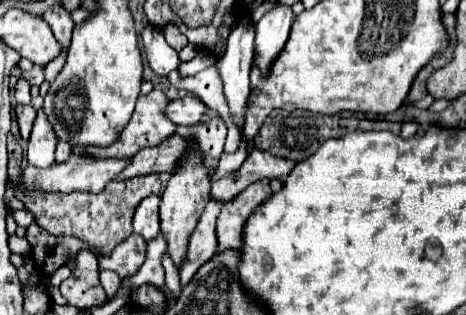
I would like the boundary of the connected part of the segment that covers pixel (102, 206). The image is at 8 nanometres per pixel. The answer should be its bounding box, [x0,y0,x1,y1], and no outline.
[18,174,160,256]

